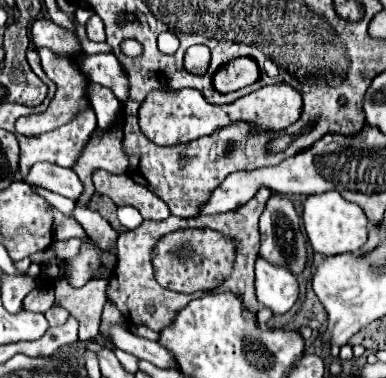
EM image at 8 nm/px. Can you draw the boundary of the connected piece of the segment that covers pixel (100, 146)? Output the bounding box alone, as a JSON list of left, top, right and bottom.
[72,130,128,208]

